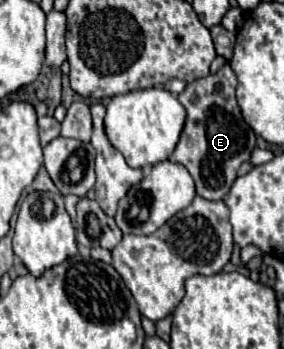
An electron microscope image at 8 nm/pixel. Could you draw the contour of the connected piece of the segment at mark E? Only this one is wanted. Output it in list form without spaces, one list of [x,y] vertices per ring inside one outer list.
[[[226,63],[218,69],[218,73],[210,73],[198,81],[188,83],[178,95],[178,101],[186,109],[186,123],[170,161],[182,163],[196,181],[196,193],[210,201],[218,201],[228,195],[238,167],[250,159],[250,153],[256,147],[256,135],[246,125],[234,91],[236,75]]]

